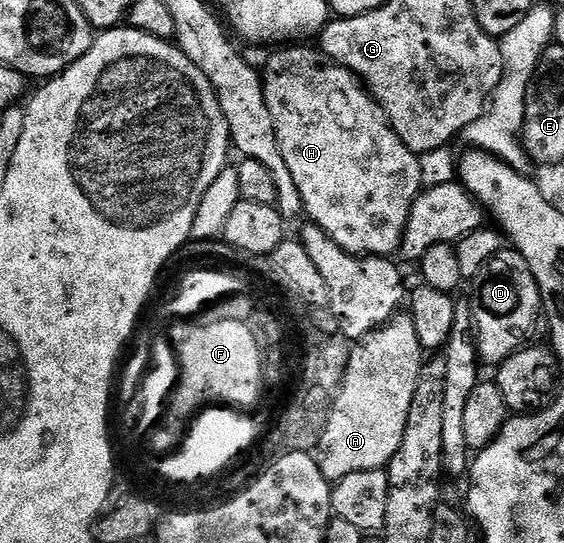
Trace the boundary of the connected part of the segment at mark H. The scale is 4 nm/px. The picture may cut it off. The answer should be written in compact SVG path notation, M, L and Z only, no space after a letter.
M308 46L281 47L279 50L273 51L276 53L265 62L264 68L262 67L264 97L268 103L270 114L274 118L274 134L278 138L278 150L282 150L282 162L286 162L286 170L290 170L290 178L294 178L294 186L298 186L298 194L302 194L307 219L318 225L334 242L338 242L338 246L342 246L342 250L355 256L395 257L400 251L400 243L404 241L404 231L406 222L410 218L410 210L424 188L420 157L409 150L406 142L402 142L402 138L398 138L394 126L388 121L388 115L372 97L371 92L365 88L364 82L359 76L355 76L349 68L335 64L315 47L312 47L313 49L304 47Z

